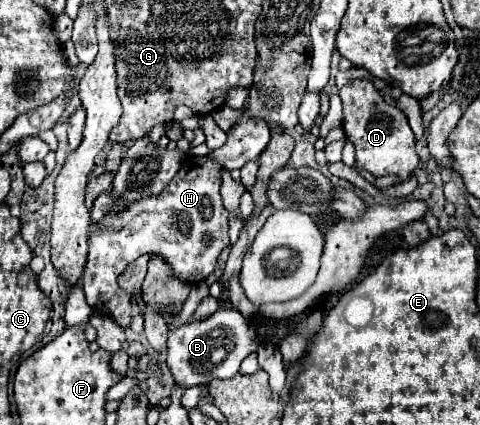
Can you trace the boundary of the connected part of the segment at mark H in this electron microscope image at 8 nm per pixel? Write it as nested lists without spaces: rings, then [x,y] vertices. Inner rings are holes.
[[[188,155],[178,171],[178,175],[168,183],[160,195],[144,197],[116,215],[108,213],[90,231],[88,245],[88,265],[82,279],[82,289],[88,305],[110,315],[120,327],[130,327],[132,293],[116,283],[116,277],[140,255],[158,255],[170,265],[172,275],[184,283],[196,285],[204,281],[216,267],[220,251],[228,241],[228,211],[222,205],[220,185],[218,185],[220,163],[210,157]],[[204,233],[212,235],[212,241],[204,243]]]

